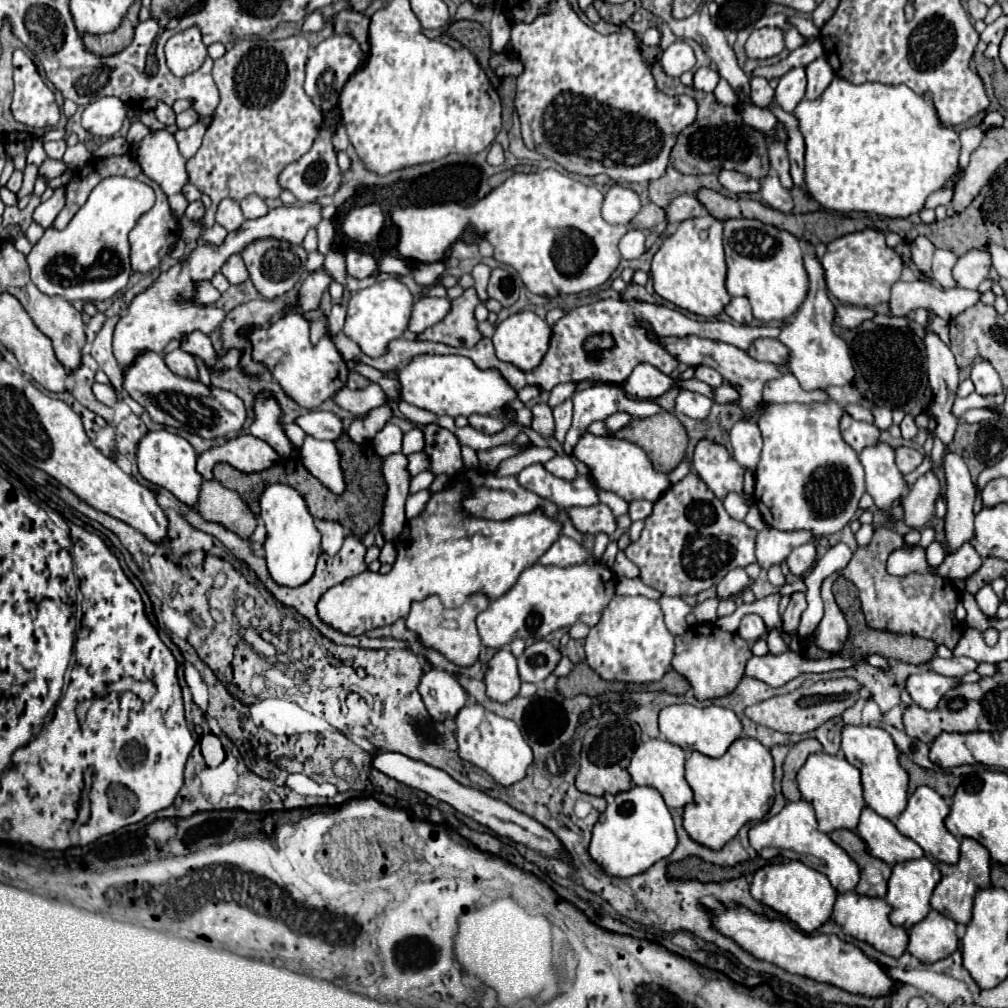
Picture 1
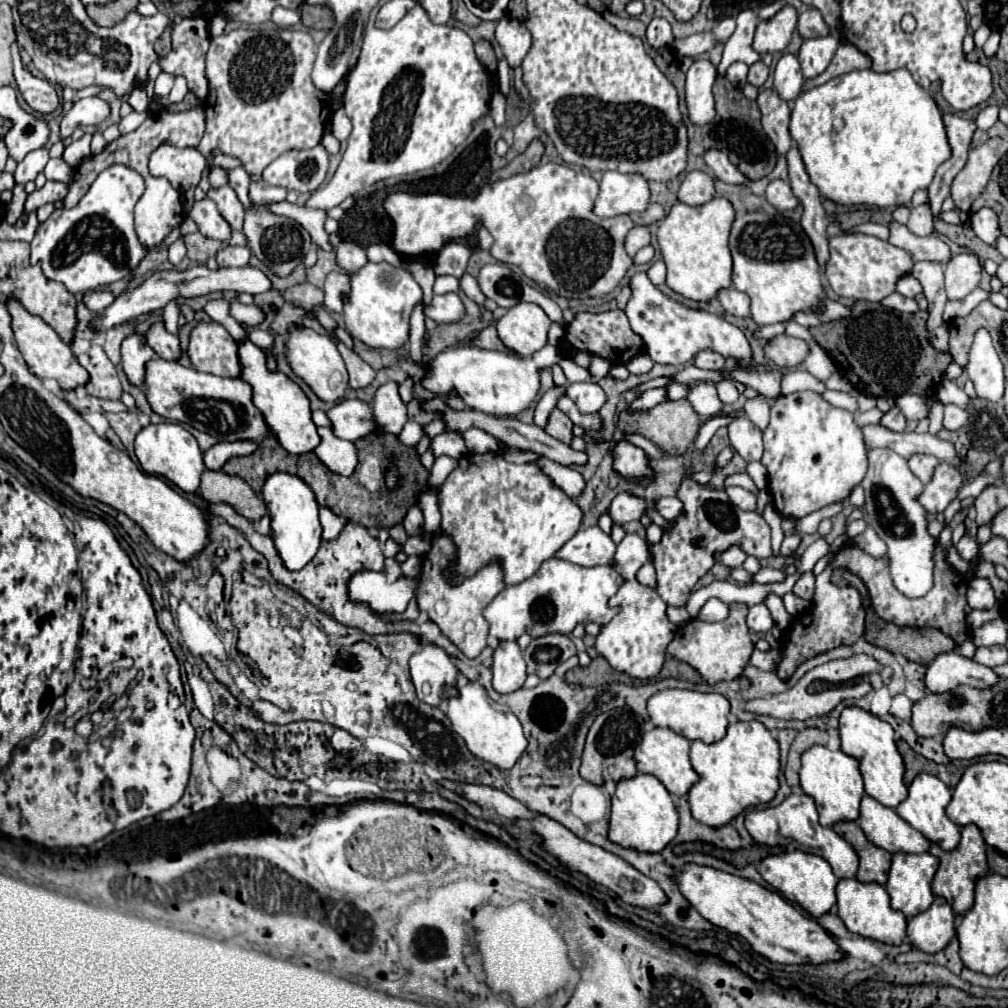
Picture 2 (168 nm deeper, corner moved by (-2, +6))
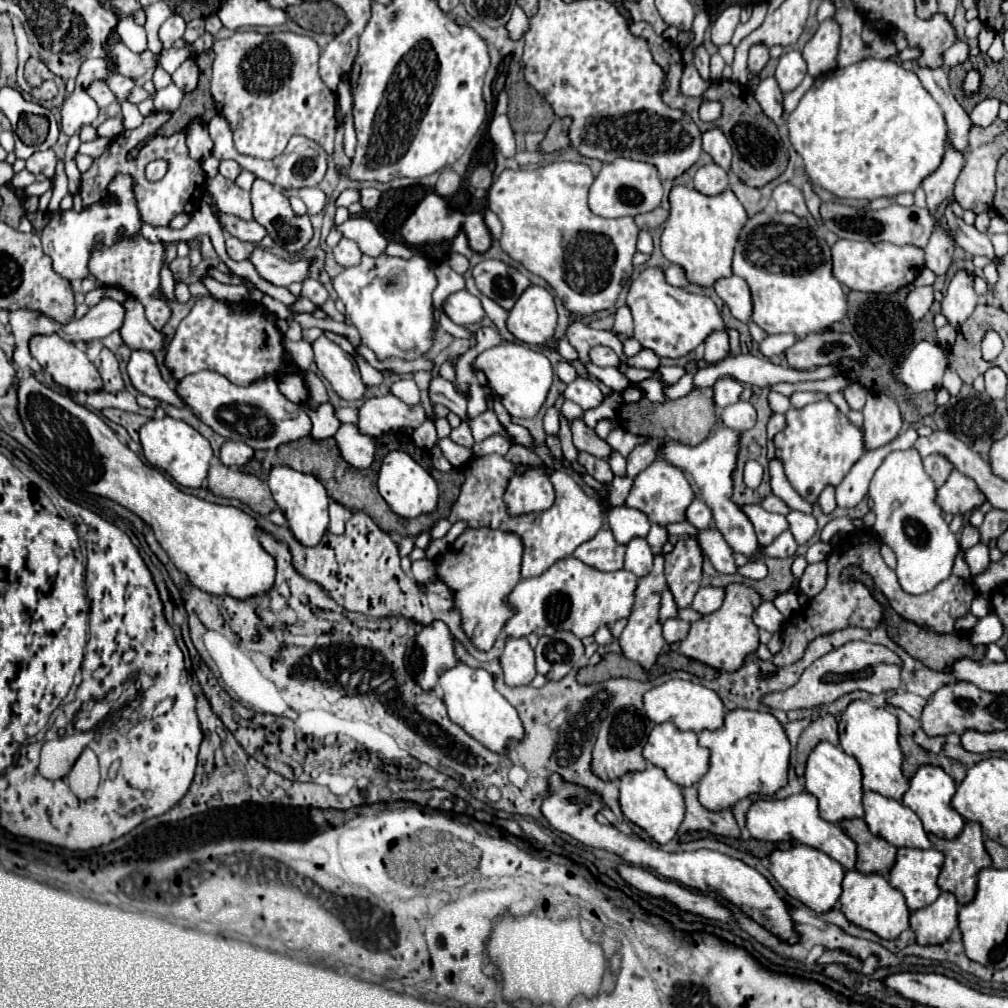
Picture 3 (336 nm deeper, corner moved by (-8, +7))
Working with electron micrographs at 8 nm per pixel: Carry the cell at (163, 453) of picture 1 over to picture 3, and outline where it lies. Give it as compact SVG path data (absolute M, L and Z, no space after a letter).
M170 416L150 418L140 430L140 442L144 448L146 460L170 474L178 484L186 488L200 488L208 474L208 464L212 460L212 446L210 442L192 426L182 420L174 420Z

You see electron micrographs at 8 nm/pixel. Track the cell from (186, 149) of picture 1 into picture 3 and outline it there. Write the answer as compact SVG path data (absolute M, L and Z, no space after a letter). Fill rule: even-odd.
M154 112L144 118L144 124L134 130L124 130L118 136L112 138L108 150L94 160L88 172L82 174L80 184L80 196L86 206L102 202L108 196L108 182L116 174L128 174L134 180L134 194L136 194L136 206L144 222L152 226L168 226L168 222L176 214L190 214L198 206L206 182L206 174L202 170L202 164L196 162L186 146L184 132L176 132L172 136L158 136L158 128L168 120L168 112ZM152 160L166 160L168 172L162 180L148 182L144 176L146 166Z

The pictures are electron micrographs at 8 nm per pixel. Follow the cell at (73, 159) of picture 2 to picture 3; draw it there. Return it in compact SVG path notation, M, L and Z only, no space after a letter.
M114 116L108 118L104 124L98 126L98 134L104 138L114 138L116 134L120 134L124 130L124 118L122 116Z

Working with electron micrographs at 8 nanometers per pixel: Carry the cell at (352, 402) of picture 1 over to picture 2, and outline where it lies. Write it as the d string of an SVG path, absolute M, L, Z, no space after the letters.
M384 383L382 387L376 389L374 399L370 401L374 417L380 425L382 431L386 433L398 433L402 425L408 421L406 419L406 405L400 401L398 395L398 383Z

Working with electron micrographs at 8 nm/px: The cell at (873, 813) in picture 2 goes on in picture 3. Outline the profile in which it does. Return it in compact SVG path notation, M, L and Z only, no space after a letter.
M866 790L862 796L864 821L870 832L888 840L892 846L902 848L930 848L928 834L922 828L920 818L898 800L886 798L878 792Z

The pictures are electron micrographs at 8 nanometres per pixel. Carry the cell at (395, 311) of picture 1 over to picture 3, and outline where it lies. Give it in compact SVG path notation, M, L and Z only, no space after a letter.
M418 252L408 260L388 254L380 254L376 258L362 256L358 266L344 268L332 280L332 286L344 302L346 314L356 326L362 344L370 348L378 360L416 360L432 348L436 324L432 292L436 284L438 280L432 264Z

